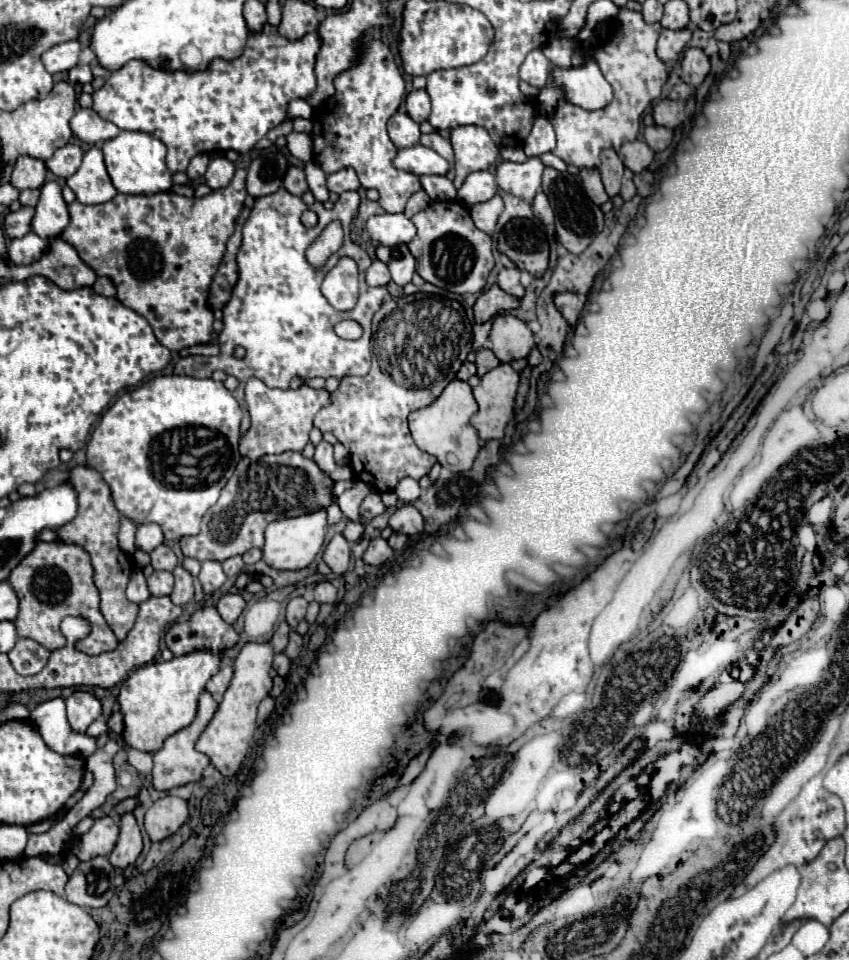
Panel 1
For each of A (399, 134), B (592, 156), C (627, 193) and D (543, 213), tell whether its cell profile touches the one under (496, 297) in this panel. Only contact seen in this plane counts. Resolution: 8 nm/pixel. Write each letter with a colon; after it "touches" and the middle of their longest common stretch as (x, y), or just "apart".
A: apart
B: apart
C: apart
D: apart

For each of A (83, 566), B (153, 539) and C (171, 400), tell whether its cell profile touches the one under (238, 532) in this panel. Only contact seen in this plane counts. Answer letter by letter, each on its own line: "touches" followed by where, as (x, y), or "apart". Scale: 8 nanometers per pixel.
A: apart
B: apart
C: touches (212, 504)

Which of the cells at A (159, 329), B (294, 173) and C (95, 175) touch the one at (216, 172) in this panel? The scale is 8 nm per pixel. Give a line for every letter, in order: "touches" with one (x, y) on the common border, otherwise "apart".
A: touches (229, 183)
B: apart
C: apart

